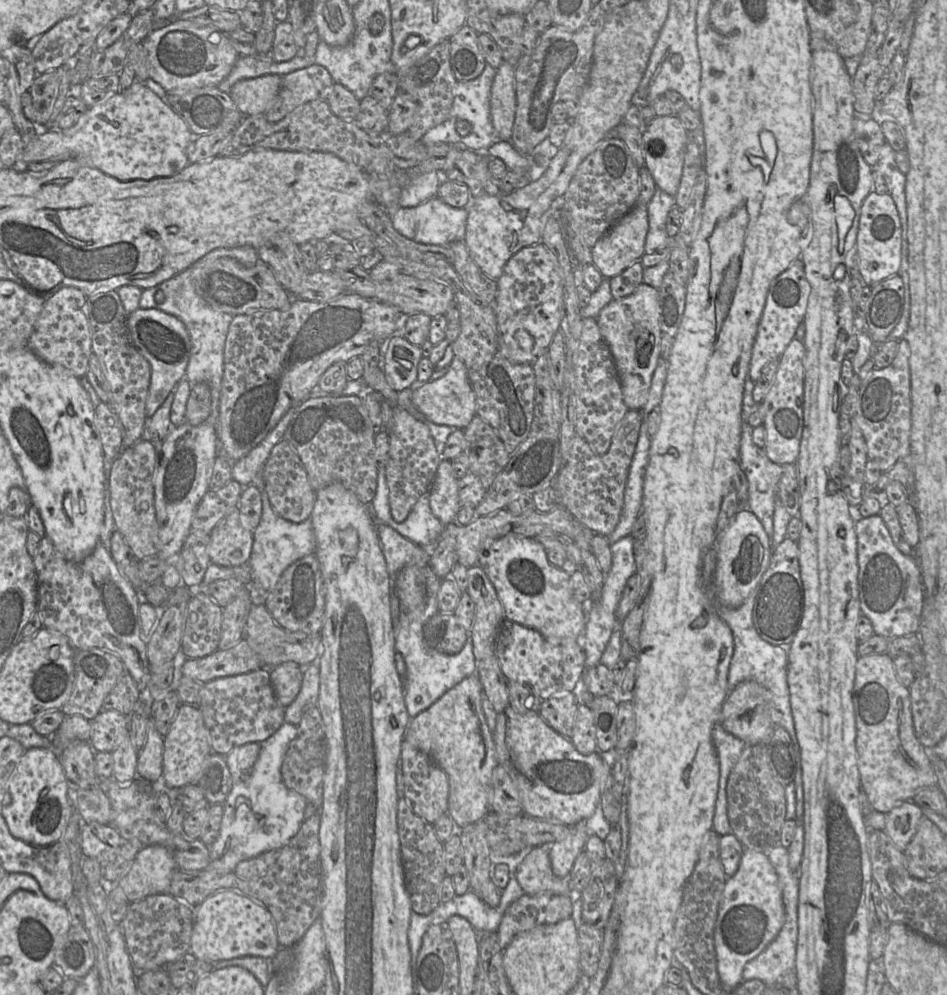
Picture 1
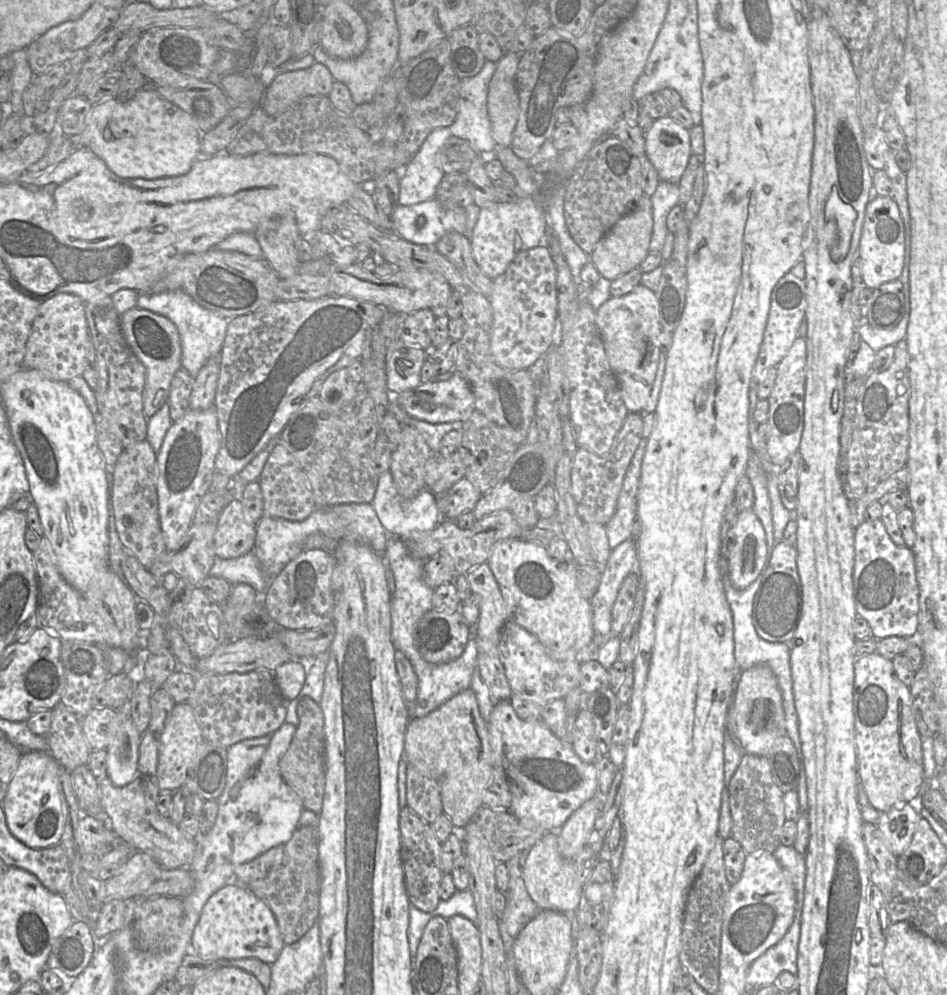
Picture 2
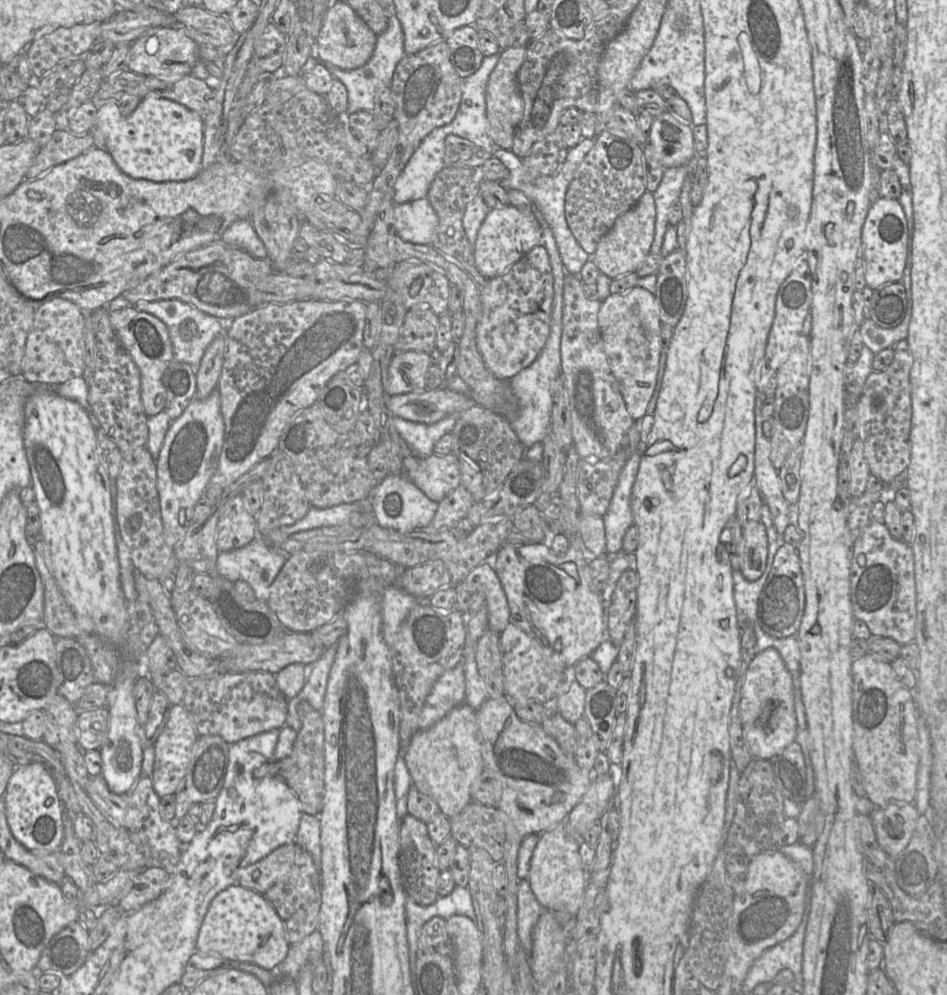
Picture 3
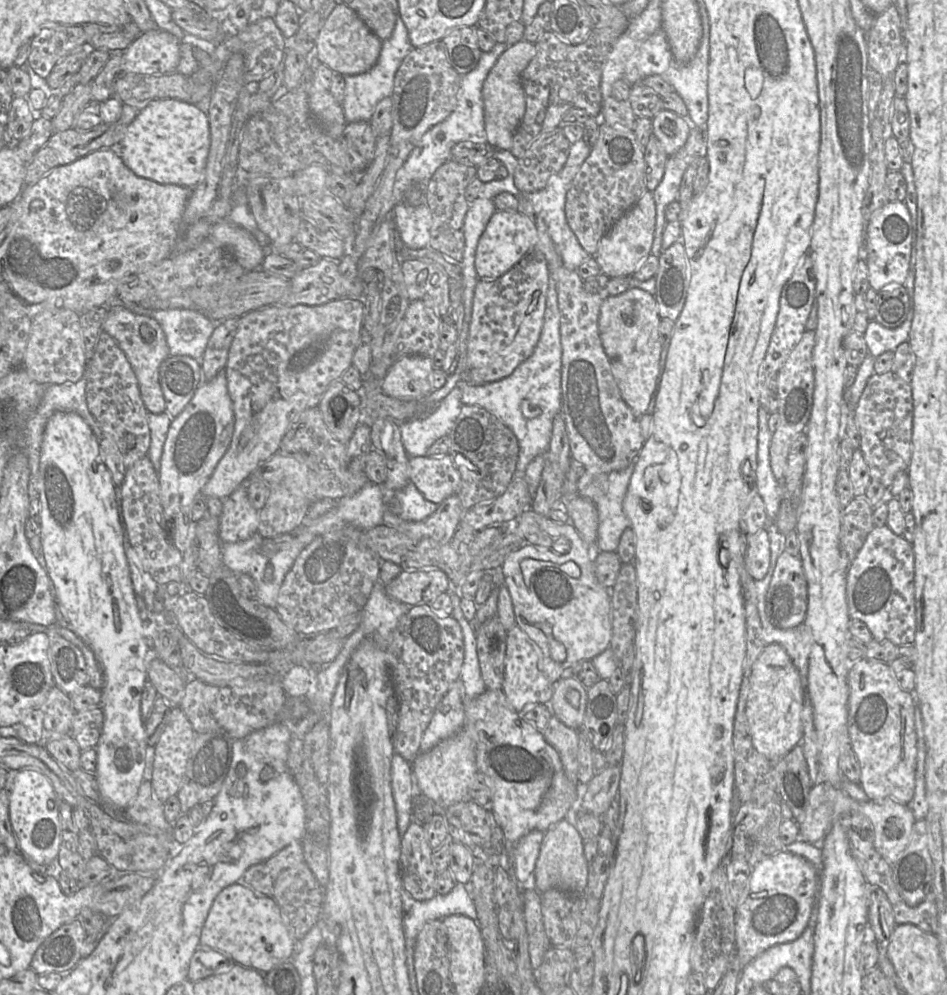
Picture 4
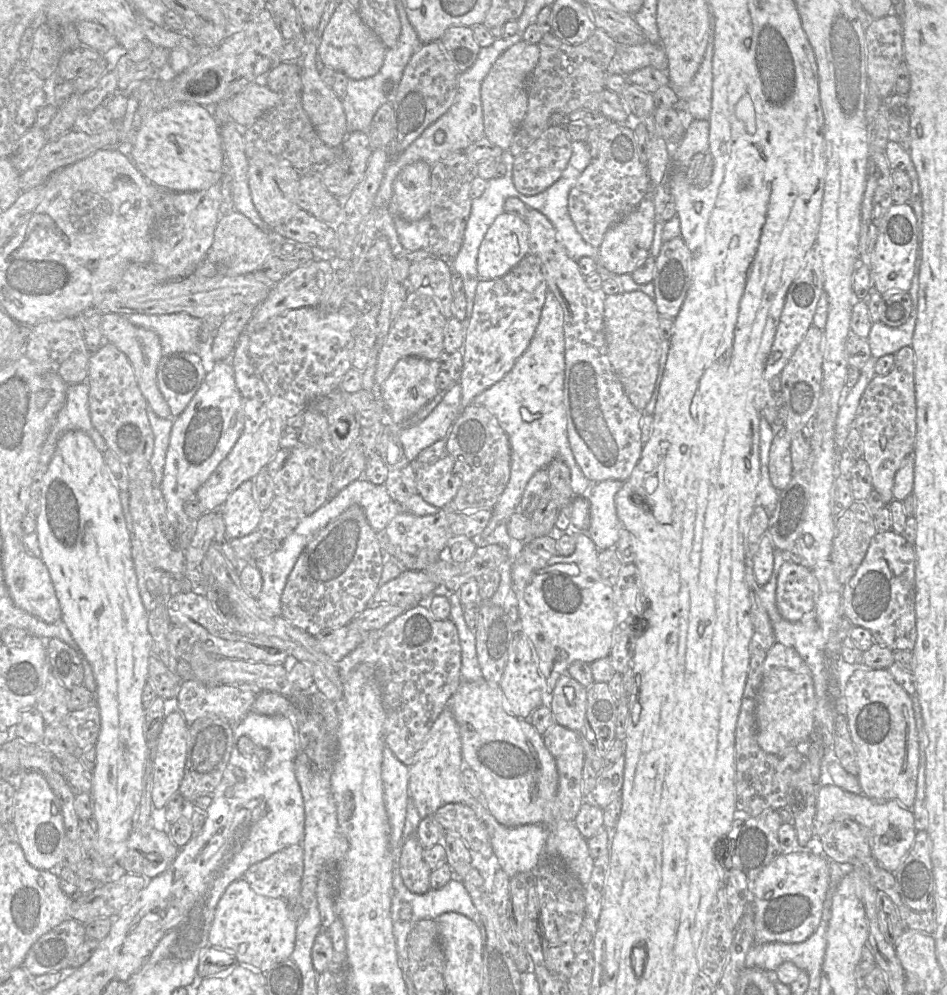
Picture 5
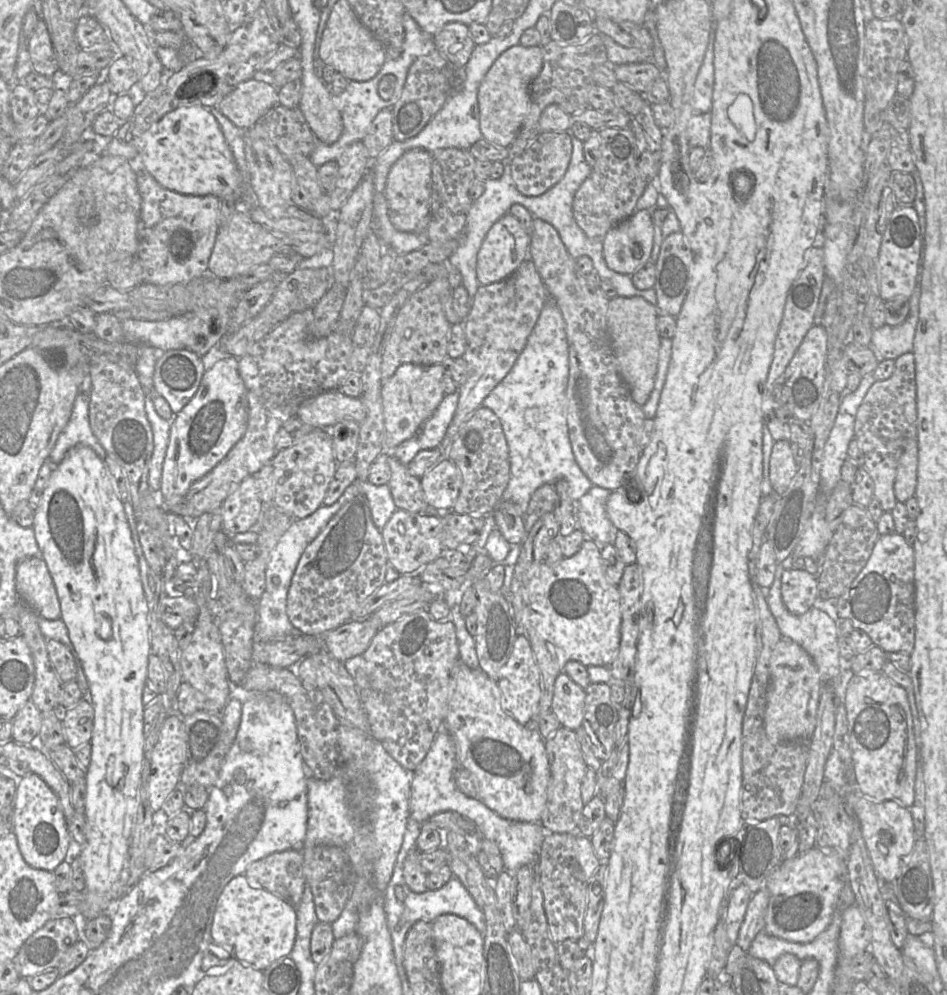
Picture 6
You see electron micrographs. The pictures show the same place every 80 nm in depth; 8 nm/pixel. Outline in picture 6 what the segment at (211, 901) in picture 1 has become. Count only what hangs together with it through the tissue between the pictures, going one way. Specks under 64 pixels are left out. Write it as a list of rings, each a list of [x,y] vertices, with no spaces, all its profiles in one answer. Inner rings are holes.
[[[244,874],[238,875],[225,886],[218,899],[211,927],[211,941],[229,947],[229,951],[239,961],[247,961],[258,970],[264,971],[274,961],[291,955],[297,934],[296,908],[266,890],[253,889]]]

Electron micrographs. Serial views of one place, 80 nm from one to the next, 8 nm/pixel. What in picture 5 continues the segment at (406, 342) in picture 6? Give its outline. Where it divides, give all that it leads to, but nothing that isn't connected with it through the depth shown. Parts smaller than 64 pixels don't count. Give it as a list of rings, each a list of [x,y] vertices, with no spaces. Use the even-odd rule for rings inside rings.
[[[409,291],[401,310],[380,348],[375,371],[376,385],[382,385],[401,358],[414,356],[437,360],[444,351],[443,339],[446,321],[447,319],[441,314],[439,307],[431,296]]]

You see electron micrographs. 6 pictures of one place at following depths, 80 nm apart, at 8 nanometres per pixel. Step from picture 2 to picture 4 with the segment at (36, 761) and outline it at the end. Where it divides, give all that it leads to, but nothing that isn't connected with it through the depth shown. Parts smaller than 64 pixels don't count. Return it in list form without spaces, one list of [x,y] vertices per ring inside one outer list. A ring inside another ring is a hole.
[[[22,769],[15,773],[9,792],[9,817],[18,841],[19,851],[28,862],[38,865],[55,865],[60,845],[60,804],[50,780],[43,773],[33,769]]]

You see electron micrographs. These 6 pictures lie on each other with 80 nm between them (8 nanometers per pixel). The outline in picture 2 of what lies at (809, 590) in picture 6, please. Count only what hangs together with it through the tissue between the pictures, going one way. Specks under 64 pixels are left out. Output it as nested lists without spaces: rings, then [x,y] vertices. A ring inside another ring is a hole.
[[[784,541],[777,544],[754,599],[752,621],[760,638],[771,643],[789,643],[797,630],[803,608],[803,588],[797,568],[797,550]]]

